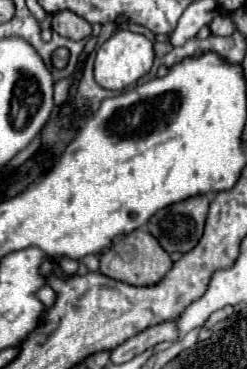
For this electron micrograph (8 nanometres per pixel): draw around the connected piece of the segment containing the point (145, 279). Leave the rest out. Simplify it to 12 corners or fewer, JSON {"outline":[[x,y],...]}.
{"outline":[[147,230],[117,238],[101,274],[155,286],[171,256]]}

